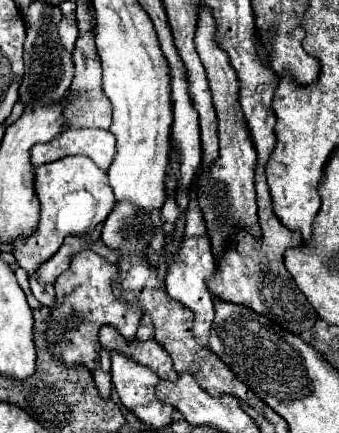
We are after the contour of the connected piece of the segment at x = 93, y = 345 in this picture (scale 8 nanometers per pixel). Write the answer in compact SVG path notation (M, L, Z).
M83 249L71 257L71 265L55 283L57 309L51 313L51 329L47 333L47 343L53 355L63 359L69 367L85 365L91 371L99 367L99 329L101 325L113 325L121 331L125 339L135 339L141 309L137 305L127 305L111 293L113 277L119 269L91 249Z

